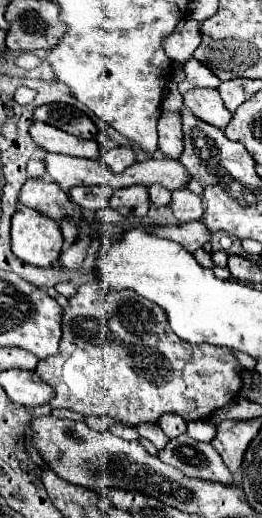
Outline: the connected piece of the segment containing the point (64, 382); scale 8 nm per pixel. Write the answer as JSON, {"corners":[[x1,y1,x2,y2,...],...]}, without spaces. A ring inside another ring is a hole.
{"corners":[[97,280,81,284,77,294,69,298,69,308,63,314,63,336,57,356,39,360,35,372,53,390,55,398,49,402,53,408,67,408,83,416,111,416,129,424,151,422,155,424,161,414,173,412,183,416,187,422,205,420,217,408,233,400,241,388,241,378,237,376,237,360,219,346,211,344,191,344,181,340,167,324,165,310,161,310,151,300,137,296,133,290,103,292],[99,328,109,328,113,338,99,344]]}

